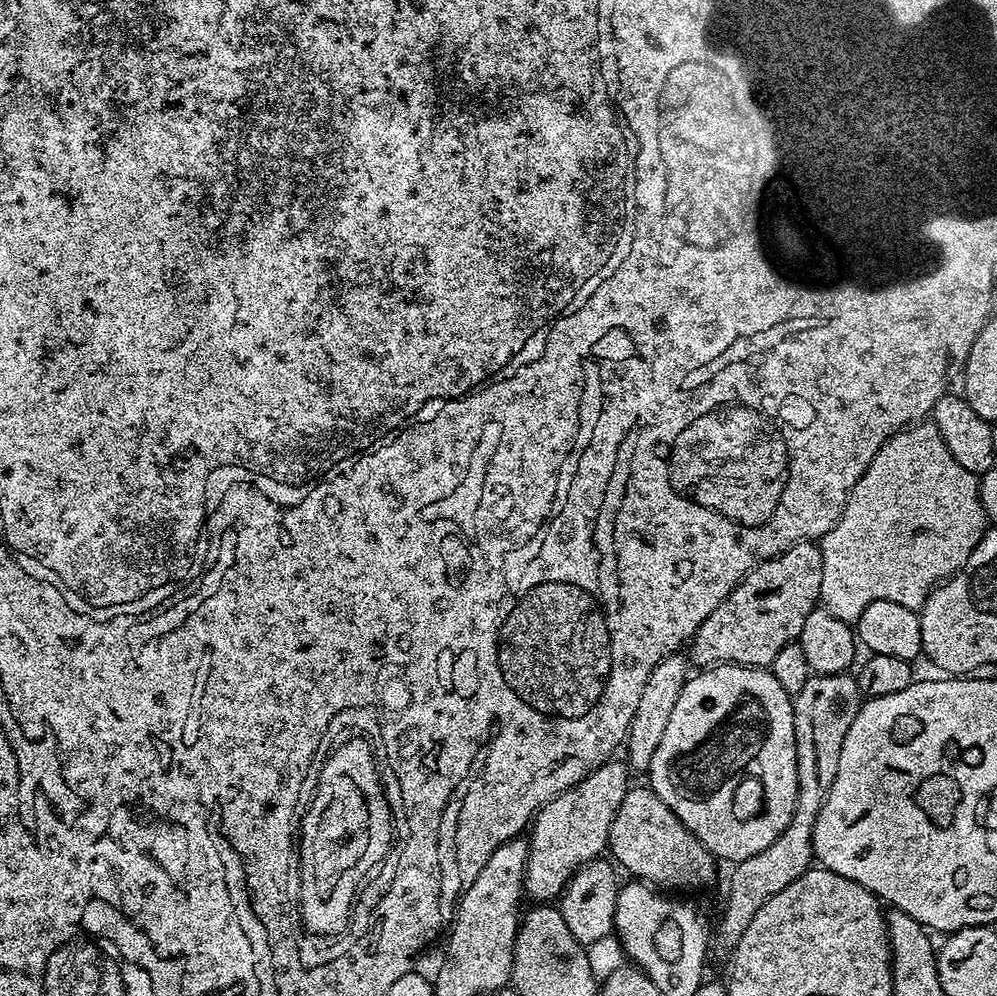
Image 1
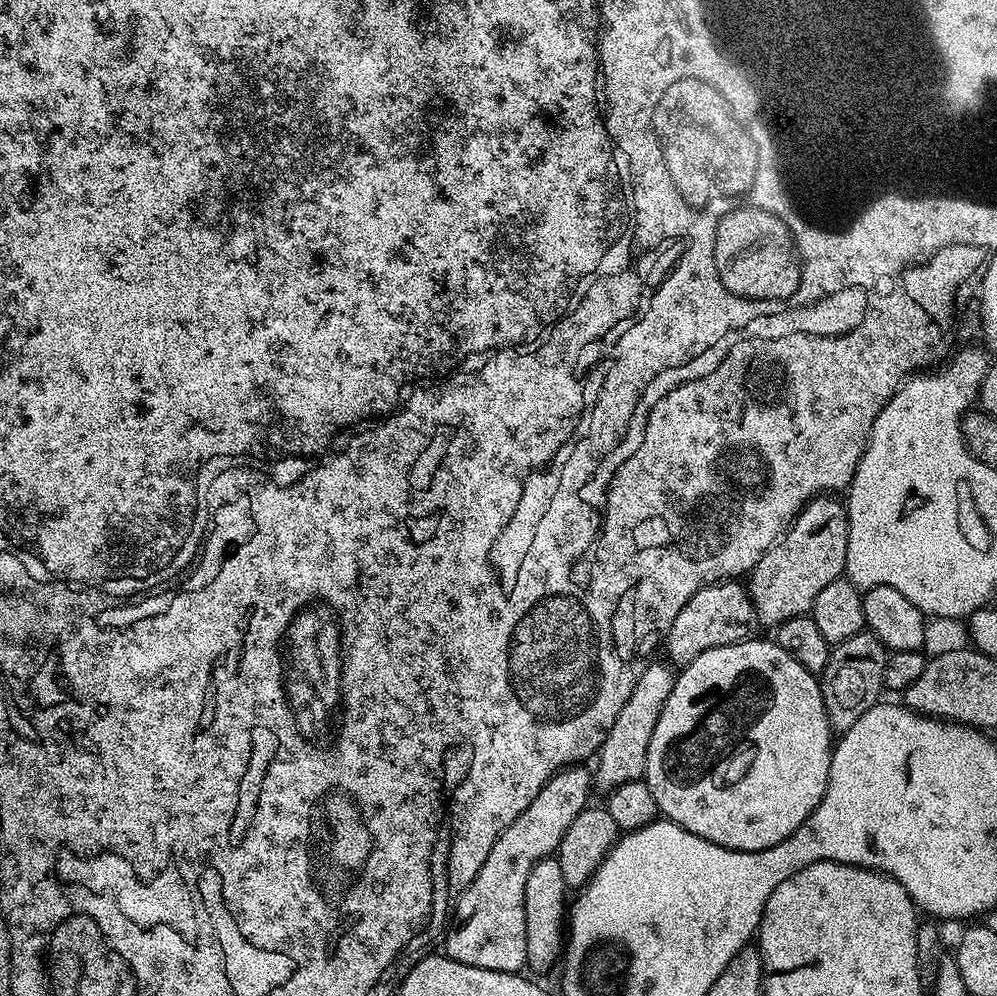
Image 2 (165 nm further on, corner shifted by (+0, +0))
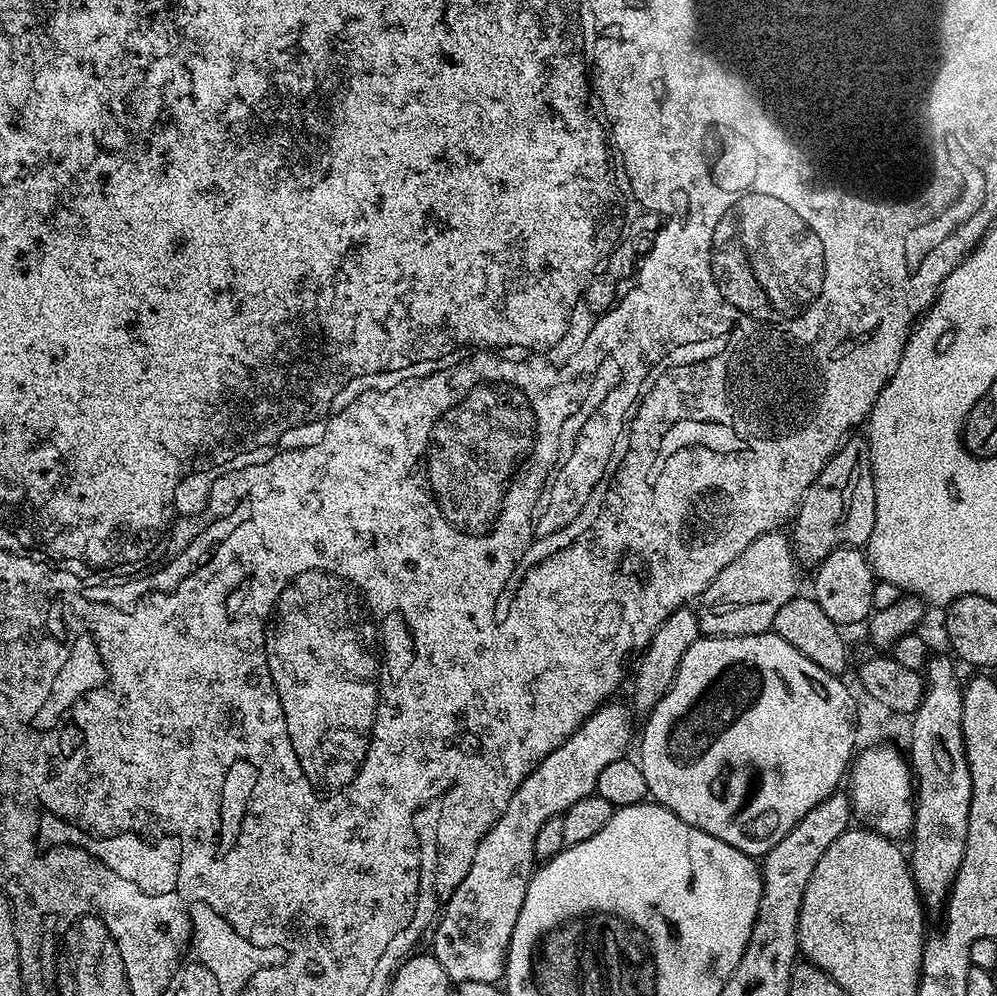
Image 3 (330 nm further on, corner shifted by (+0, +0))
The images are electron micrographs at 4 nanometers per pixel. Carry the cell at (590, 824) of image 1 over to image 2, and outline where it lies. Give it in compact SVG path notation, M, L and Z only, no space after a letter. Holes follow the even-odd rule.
M650 662L642 670L638 682L634 682L634 690L630 690L630 698L626 698L626 706L618 710L614 726L610 726L606 738L600 743L596 768L594 767L594 784L599 791L601 788L601 793L607 794L626 782L641 779L644 775L650 738L654 734L654 726L658 726L658 714L662 714L662 706L666 706L666 698L670 698L670 690L674 690L677 678L673 665L663 663Z

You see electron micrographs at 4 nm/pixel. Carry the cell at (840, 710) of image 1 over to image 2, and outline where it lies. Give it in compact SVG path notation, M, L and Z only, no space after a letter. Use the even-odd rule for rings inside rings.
M867 630L854 634L854 638L846 638L846 642L835 645L829 651L828 661L818 679L833 733L842 734L854 726L854 722L858 722L858 718L862 718L862 714L866 714L866 710L873 708L881 699L880 692L885 691L884 663L889 655L884 643Z

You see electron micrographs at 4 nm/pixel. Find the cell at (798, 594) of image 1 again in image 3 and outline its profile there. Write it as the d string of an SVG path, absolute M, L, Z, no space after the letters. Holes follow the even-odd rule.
M863 435L845 439L814 478L791 521L792 551L801 565L815 566L839 548L863 549L874 534L874 474L868 441Z

